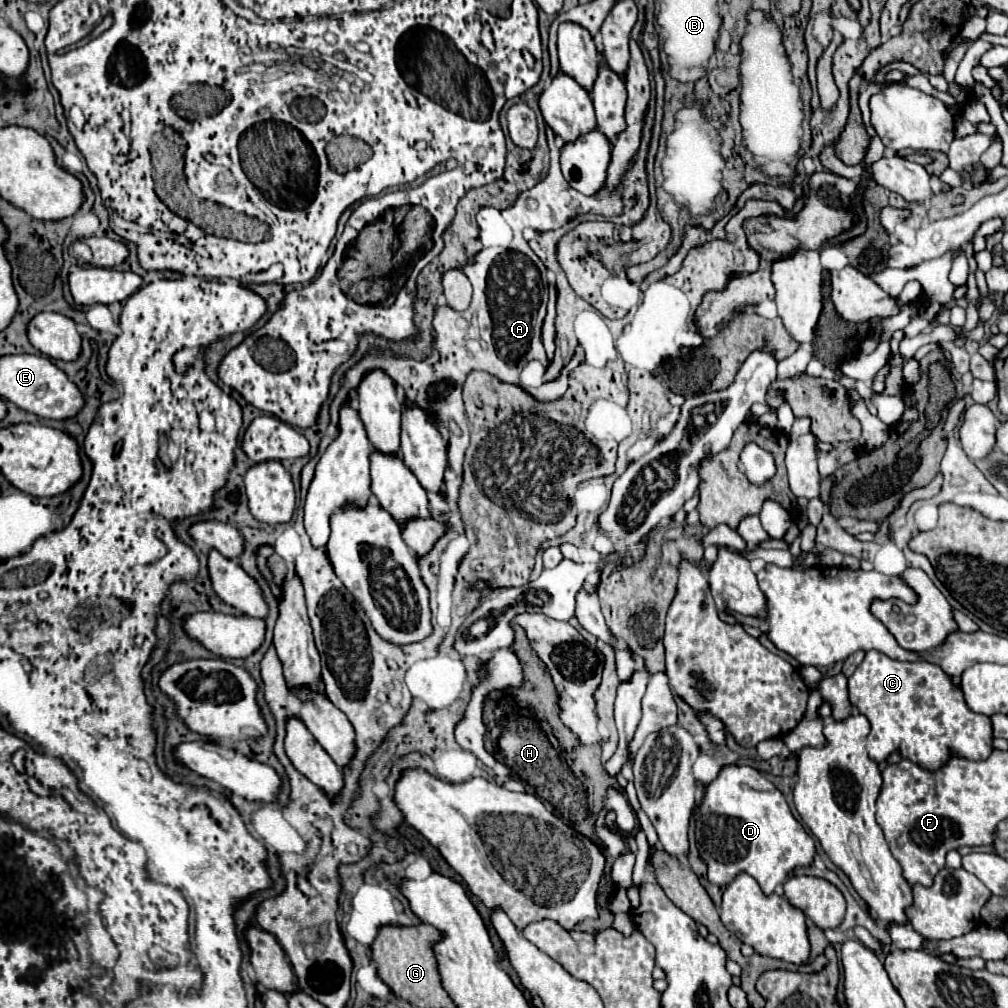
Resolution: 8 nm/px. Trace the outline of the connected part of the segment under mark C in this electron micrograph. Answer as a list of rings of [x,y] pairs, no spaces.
[[[868,651],[848,679],[848,691],[852,705],[870,721],[872,729],[866,739],[866,749],[876,763],[882,763],[890,753],[900,751],[902,759],[908,759],[922,769],[936,771],[952,755],[982,761],[988,759],[994,749],[990,717],[970,711],[962,691],[952,685],[950,677],[938,665],[926,661],[902,663],[884,657],[880,651]]]

